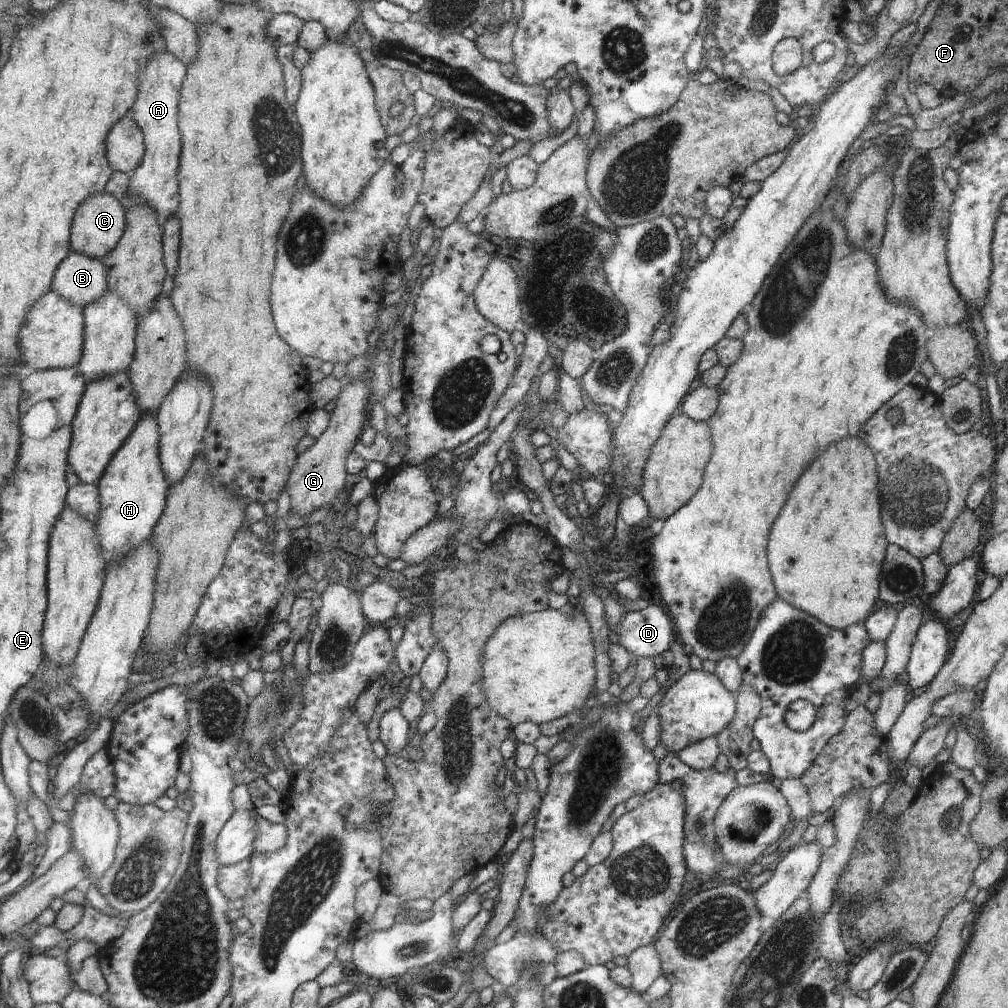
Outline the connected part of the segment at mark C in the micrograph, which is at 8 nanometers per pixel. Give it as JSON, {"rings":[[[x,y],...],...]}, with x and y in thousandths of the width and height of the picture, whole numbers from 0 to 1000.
{"rings":[[[105,189],[92,192],[80,200],[76,208],[71,226],[71,246],[78,252],[101,257],[118,244],[124,226],[126,226],[126,209],[120,195],[111,194]]]}

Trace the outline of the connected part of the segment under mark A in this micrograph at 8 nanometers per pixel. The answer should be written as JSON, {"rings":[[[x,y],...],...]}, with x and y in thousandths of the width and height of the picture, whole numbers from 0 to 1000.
{"rings":[[[162,52],[140,69],[138,95],[128,115],[138,123],[145,139],[143,160],[129,173],[127,194],[138,194],[163,218],[174,215],[179,208],[179,157],[182,137],[178,125],[180,87],[186,77],[186,65],[172,54]]]}

